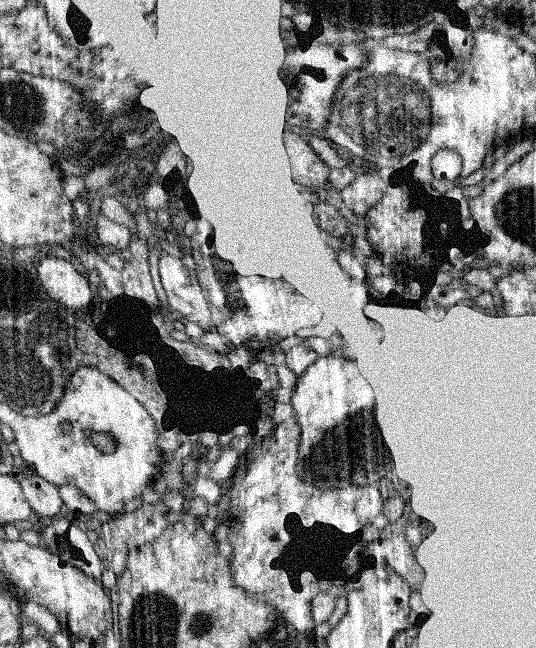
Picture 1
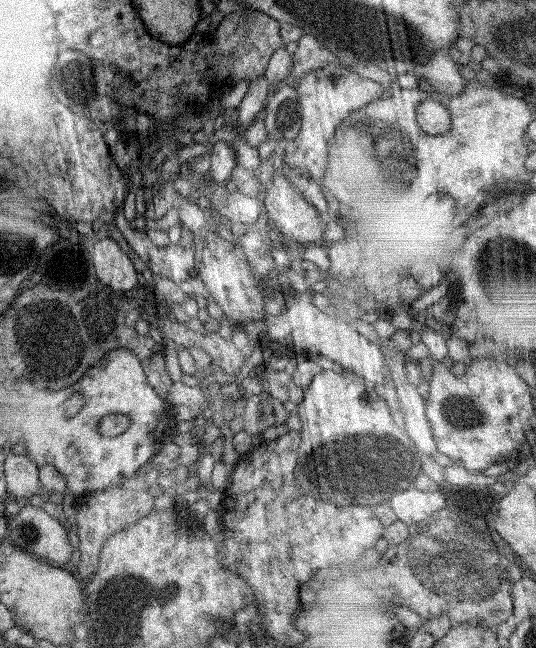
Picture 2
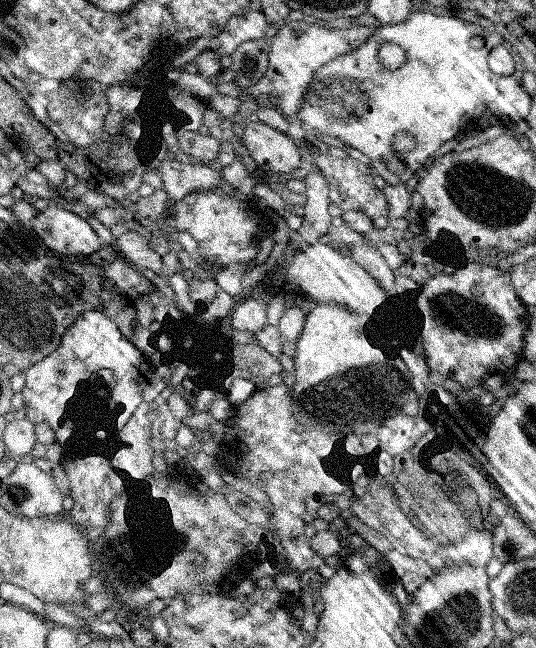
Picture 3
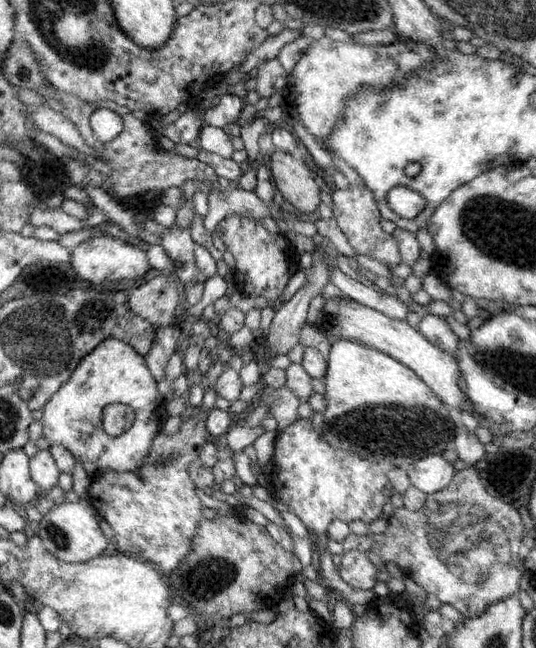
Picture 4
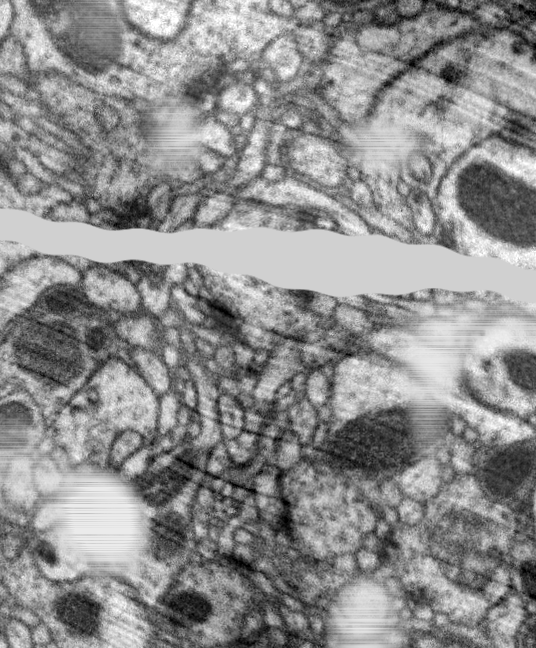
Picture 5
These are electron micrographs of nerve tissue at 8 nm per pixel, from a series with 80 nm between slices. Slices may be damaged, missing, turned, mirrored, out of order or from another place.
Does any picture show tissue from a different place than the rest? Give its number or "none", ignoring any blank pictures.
none

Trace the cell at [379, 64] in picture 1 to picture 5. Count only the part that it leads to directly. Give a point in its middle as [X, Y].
[462, 91]

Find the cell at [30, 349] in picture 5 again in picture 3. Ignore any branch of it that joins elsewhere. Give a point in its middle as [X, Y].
[15, 314]

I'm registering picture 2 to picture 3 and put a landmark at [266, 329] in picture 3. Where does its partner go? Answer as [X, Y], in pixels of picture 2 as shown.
[284, 385]

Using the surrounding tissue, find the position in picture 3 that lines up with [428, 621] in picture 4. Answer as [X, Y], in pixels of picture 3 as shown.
[403, 581]

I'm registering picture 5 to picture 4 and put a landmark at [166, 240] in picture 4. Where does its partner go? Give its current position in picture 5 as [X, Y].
[145, 275]

